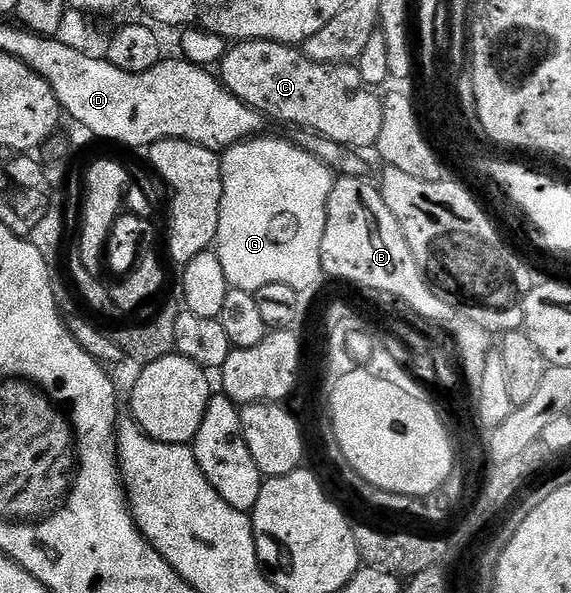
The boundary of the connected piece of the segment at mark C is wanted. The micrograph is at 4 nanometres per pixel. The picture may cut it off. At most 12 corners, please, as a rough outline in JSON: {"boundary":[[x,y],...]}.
{"boundary":[[235,42],[220,78],[263,117],[373,148],[379,92],[357,66]]}

